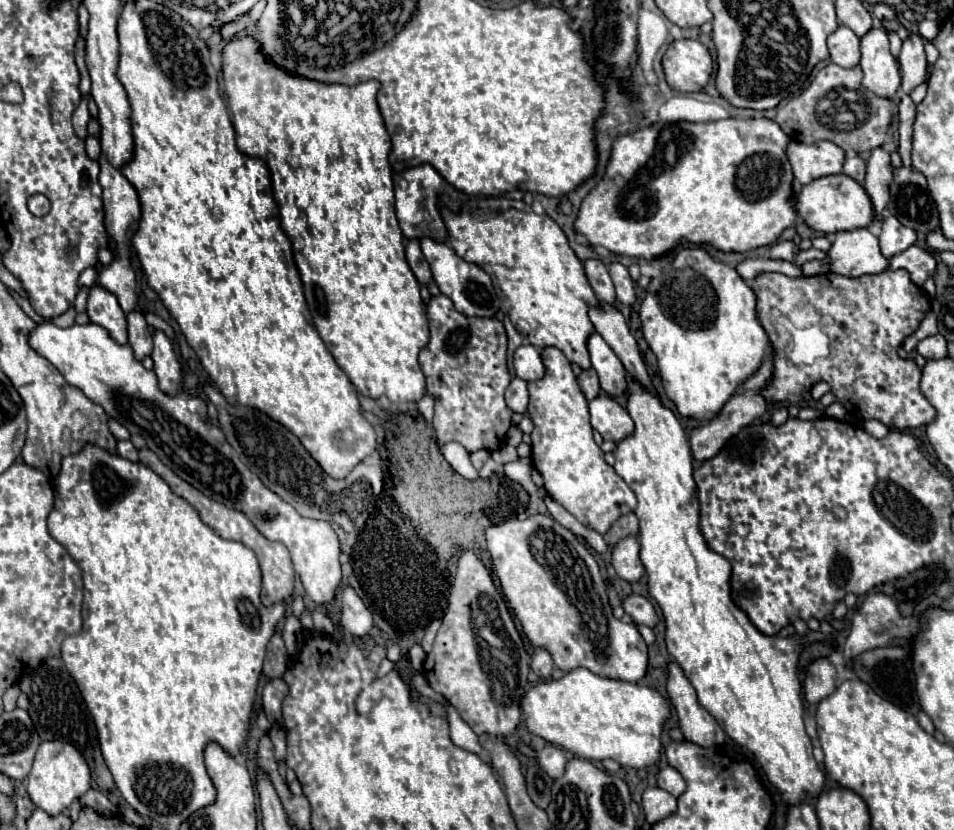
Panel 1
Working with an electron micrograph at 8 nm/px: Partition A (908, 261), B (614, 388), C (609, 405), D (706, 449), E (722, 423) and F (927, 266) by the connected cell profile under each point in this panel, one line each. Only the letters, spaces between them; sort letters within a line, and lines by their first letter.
A F
B
C
D E

